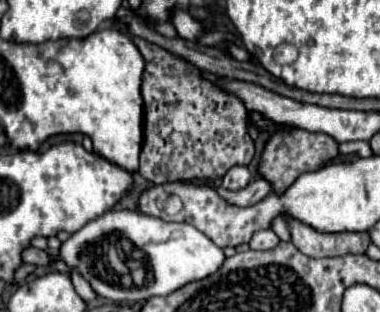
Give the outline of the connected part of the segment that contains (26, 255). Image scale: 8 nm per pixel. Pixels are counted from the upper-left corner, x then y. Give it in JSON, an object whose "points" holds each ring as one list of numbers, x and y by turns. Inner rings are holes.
{"points":[[28,246,26,250,22,250,22,260,26,264,36,264,36,266,42,266,42,264,48,264,48,256,44,250,38,250,34,246]]}

